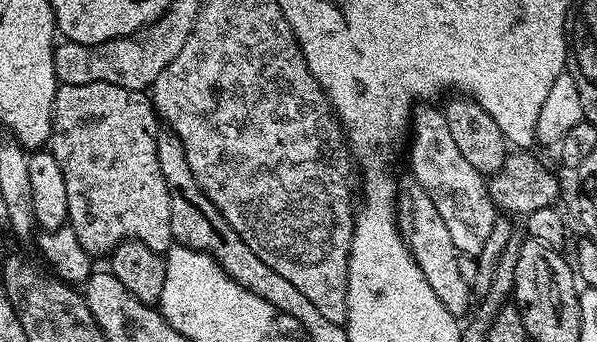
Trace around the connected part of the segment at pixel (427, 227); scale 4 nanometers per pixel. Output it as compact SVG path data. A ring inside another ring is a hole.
M412 176L400 179L395 213L397 231L401 233L401 239L413 254L419 272L423 272L427 284L431 284L431 292L439 296L439 301L443 303L443 308L447 308L447 312L458 316L468 315L474 305L475 295L471 289L470 279L461 271L461 266L457 263L459 251L447 232L447 224L443 224L435 204L431 204L431 196L423 192L421 185ZM469 305L471 305L470 308Z

